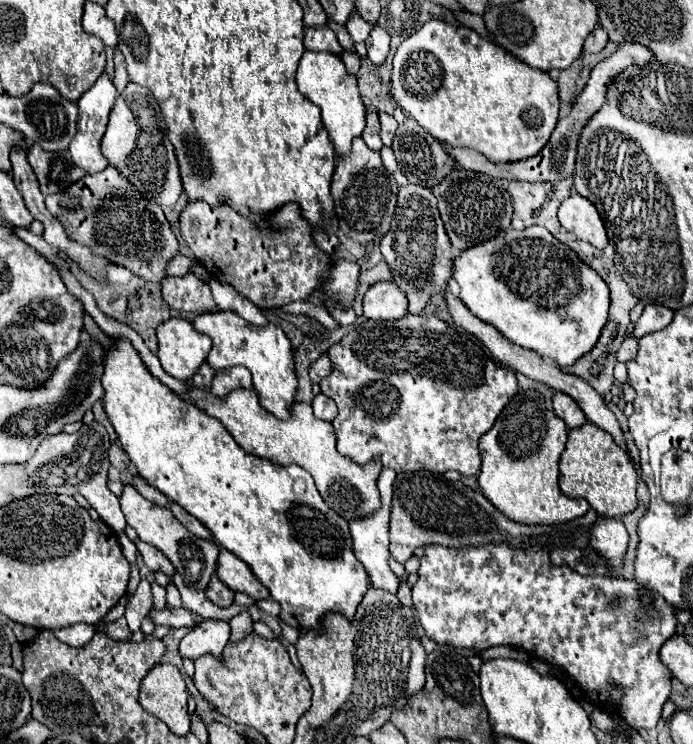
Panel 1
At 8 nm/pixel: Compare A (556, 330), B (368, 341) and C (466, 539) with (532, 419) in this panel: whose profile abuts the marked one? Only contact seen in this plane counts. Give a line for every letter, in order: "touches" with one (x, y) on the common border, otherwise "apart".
A: apart
B: touches (487, 431)
C: touches (524, 523)

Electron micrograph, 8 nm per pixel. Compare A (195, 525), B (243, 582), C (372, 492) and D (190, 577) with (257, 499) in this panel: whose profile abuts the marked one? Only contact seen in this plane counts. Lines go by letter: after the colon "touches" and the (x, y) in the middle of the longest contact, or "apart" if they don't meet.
A: touches (194, 516)
B: touches (249, 568)
C: touches (266, 459)
D: touches (216, 542)

